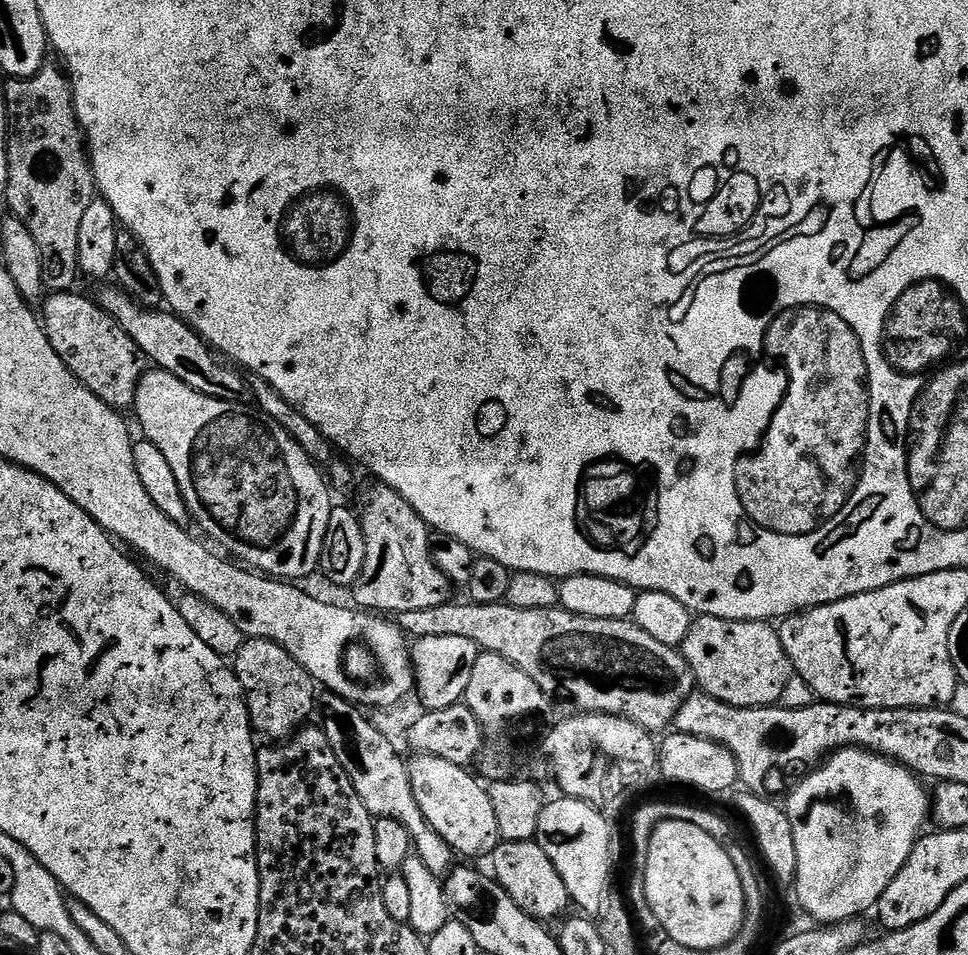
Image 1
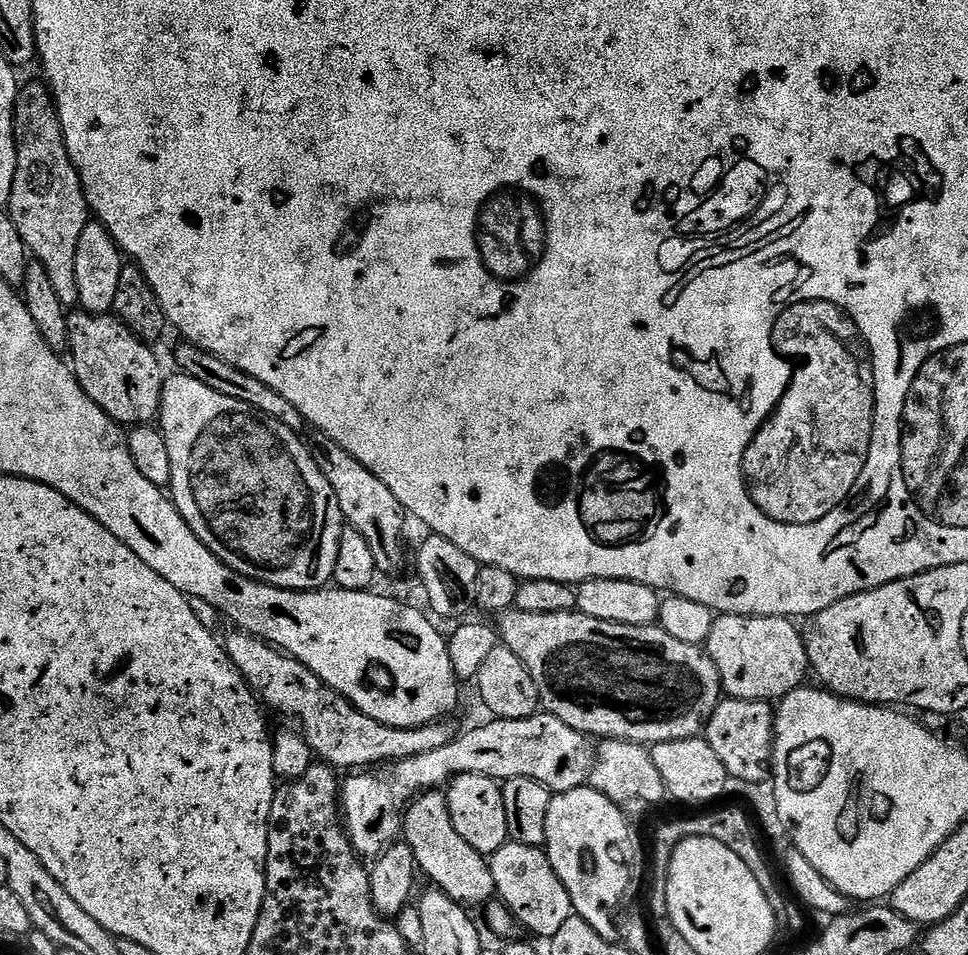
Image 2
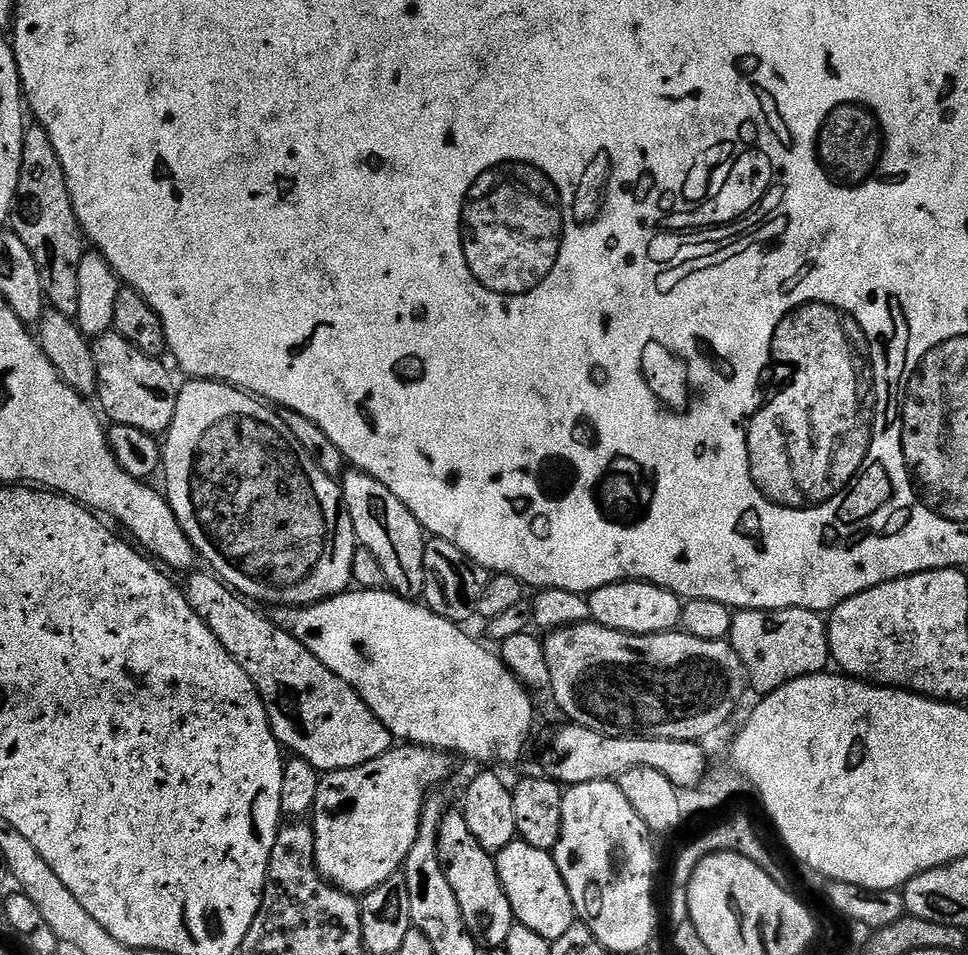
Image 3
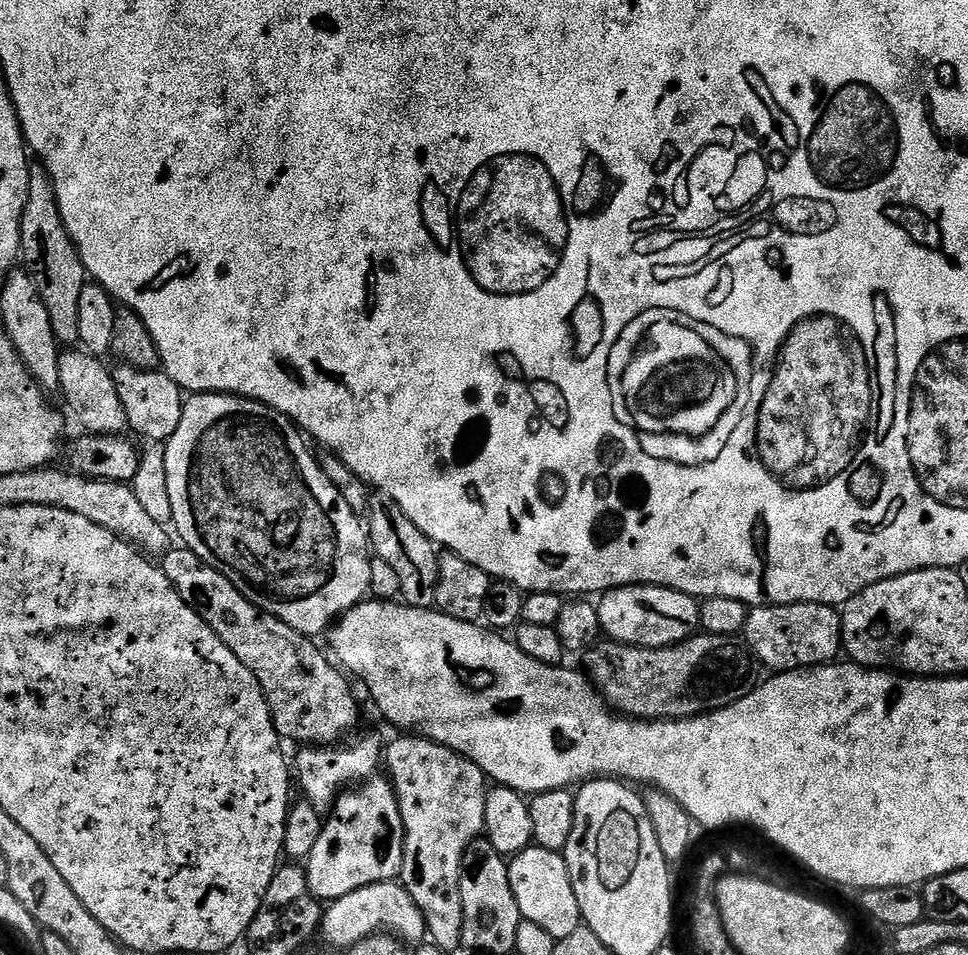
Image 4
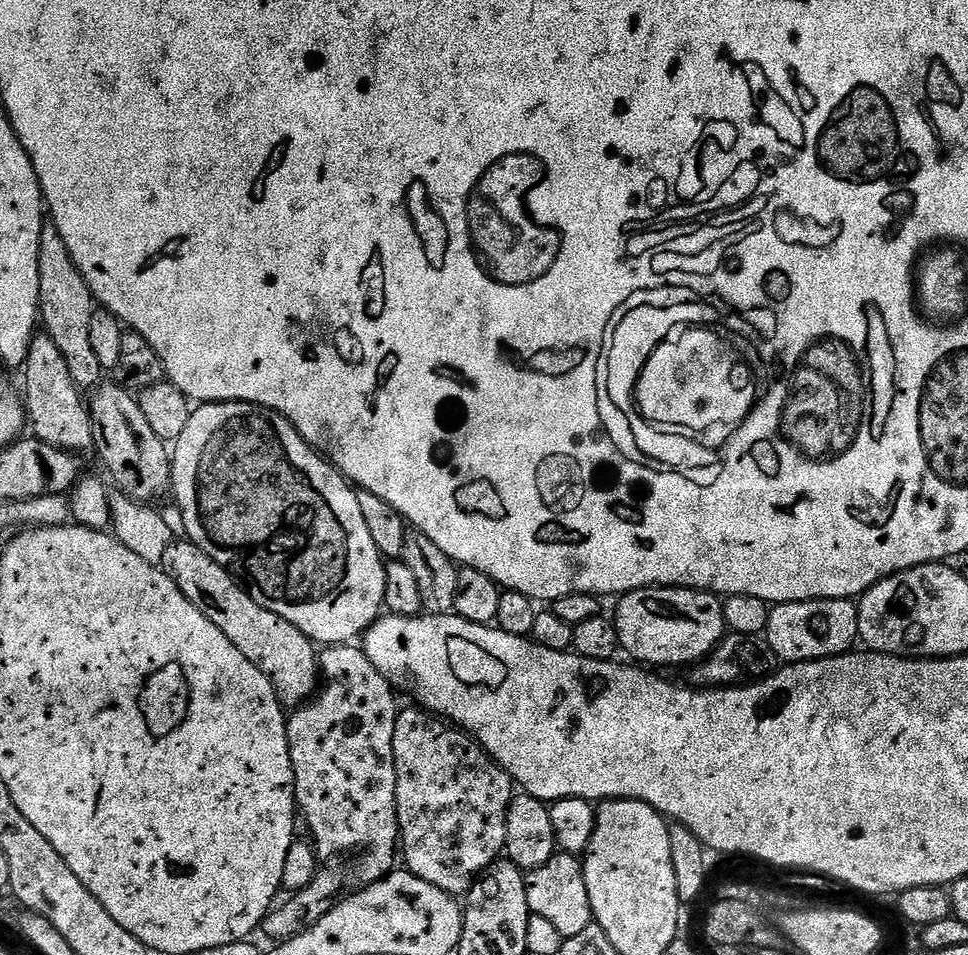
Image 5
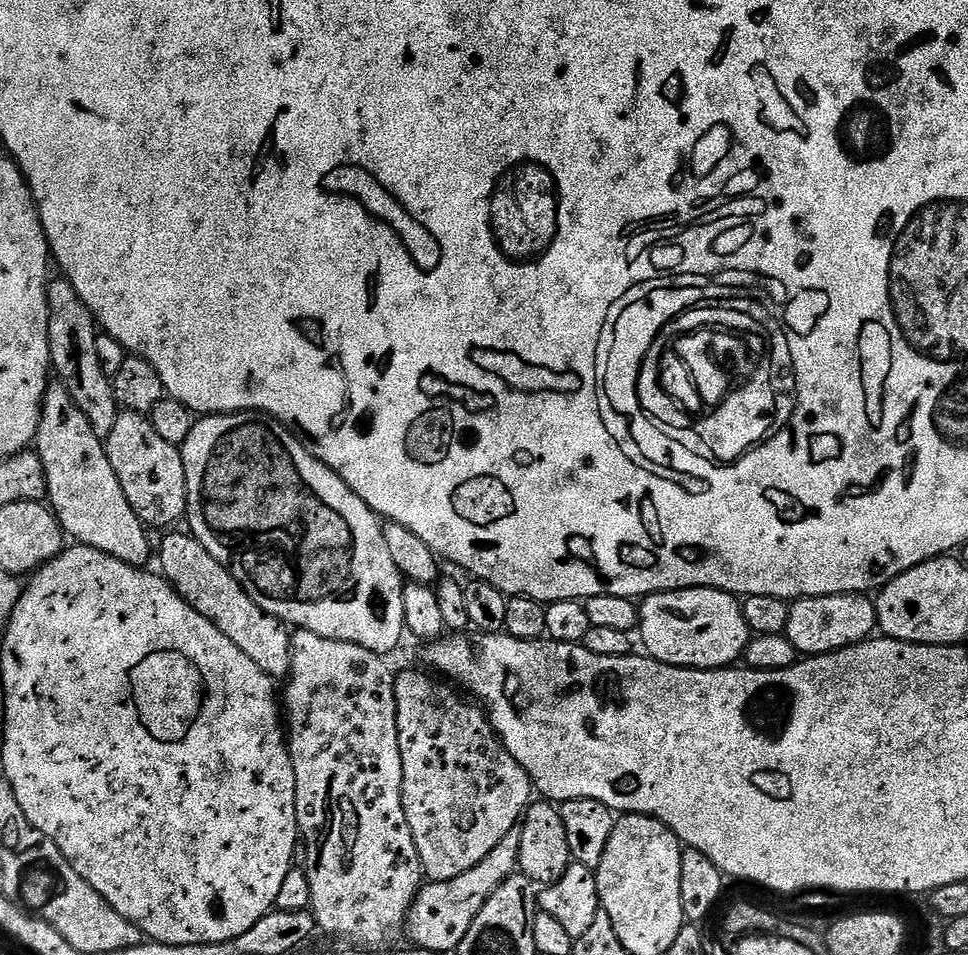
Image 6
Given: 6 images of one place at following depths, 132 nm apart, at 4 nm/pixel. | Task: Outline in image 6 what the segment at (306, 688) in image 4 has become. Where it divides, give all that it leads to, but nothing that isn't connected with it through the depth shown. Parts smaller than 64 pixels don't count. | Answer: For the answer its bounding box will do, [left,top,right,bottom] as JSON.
[158,530,292,678]

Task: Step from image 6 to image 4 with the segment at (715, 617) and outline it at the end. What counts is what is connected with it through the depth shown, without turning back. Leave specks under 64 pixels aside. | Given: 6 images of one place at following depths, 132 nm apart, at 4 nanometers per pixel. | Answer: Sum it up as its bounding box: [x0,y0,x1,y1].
[596,584,701,648]

